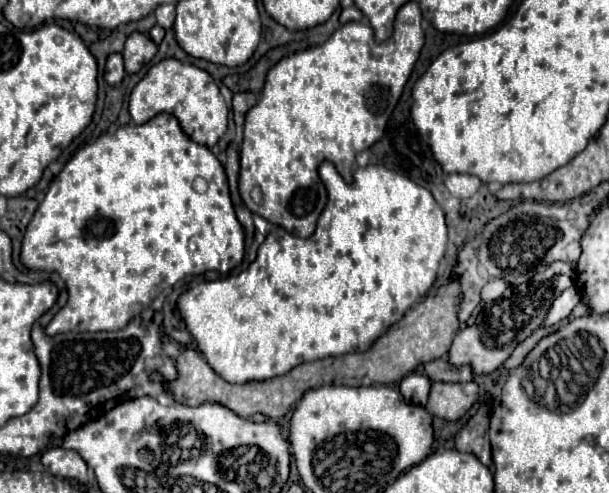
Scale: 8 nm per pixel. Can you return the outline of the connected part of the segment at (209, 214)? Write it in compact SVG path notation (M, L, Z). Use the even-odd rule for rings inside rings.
M165 112L157 114L153 120L149 120L147 124L141 124L141 126L137 126L137 124L119 126L113 134L103 134L93 144L81 148L75 154L75 158L71 158L65 164L61 174L51 182L43 202L39 204L33 220L27 226L27 232L23 236L23 248L21 248L21 262L27 268L31 268L31 270L55 270L67 282L69 300L61 308L61 312L55 314L51 324L47 326L45 332L49 336L55 336L55 332L103 332L103 330L125 328L127 322L133 316L137 316L139 312L143 312L164 288L173 287L174 284L188 276L199 276L199 274L209 272L209 270L217 270L217 272L227 274L227 272L231 272L233 268L237 268L241 264L243 256L245 256L245 230L239 224L239 220L235 216L235 210L233 210L233 204L231 204L225 166L219 162L219 158L205 144L193 142L181 130L179 120L173 114L165 114ZM197 176L203 176L209 182L209 188L203 194L195 192L193 186L191 186Z

